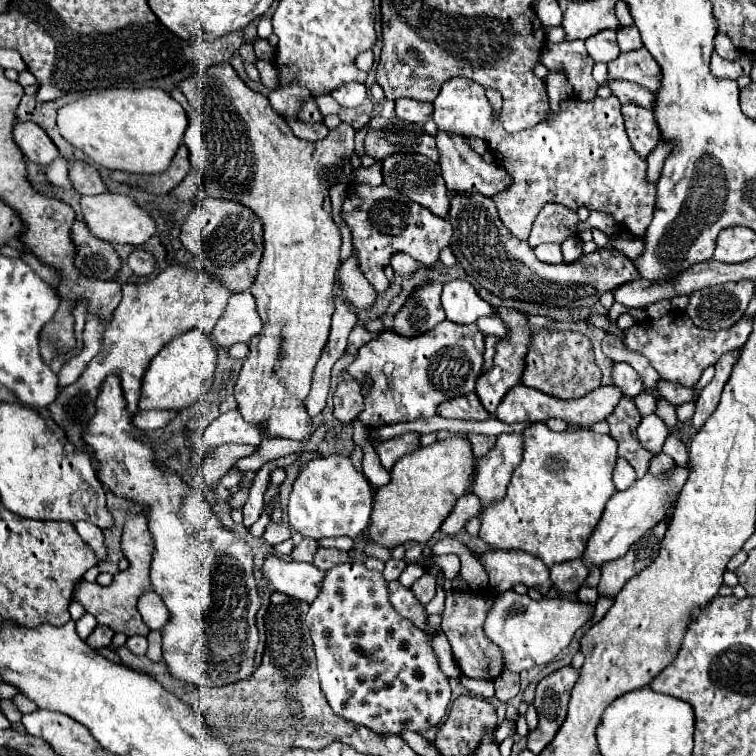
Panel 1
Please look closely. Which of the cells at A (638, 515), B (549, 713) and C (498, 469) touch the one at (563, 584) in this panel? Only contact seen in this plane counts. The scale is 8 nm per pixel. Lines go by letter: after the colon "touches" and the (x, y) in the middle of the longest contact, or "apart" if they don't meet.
A: touches (584, 565)
B: apart
C: apart

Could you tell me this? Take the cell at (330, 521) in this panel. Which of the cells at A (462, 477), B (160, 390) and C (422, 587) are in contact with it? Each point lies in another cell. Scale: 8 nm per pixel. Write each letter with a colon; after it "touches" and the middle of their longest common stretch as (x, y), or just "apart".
A: touches (371, 509)
B: apart
C: apart

